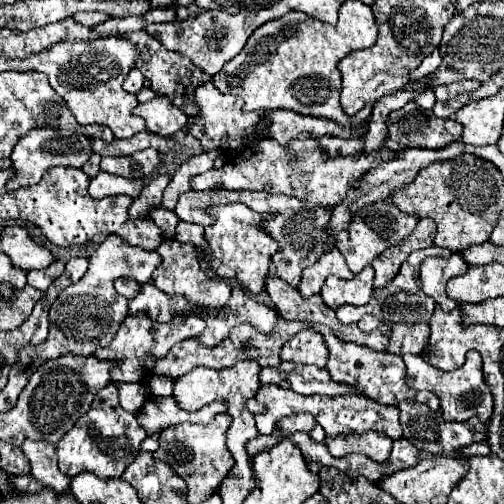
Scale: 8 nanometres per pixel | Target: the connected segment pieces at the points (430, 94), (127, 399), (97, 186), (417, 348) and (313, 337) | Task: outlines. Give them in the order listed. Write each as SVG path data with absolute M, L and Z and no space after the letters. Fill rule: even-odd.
M426 89L426 91L424 91L424 93L420 93L414 101L416 101L422 109L430 111L430 109L434 107L434 103L436 103L436 97L434 97L434 91L432 91L432 89Z
M114 383L118 387L118 395L120 395L120 405L128 411L128 413L136 413L136 409L140 409L144 397L148 395L146 387L142 383Z
M100 171L94 179L90 179L88 193L94 199L104 199L104 197L122 195L122 193L130 197L138 197L142 187L144 187L144 181L134 181L134 179L126 179L126 177L118 177L118 175Z
M428 247L424 251L414 251L408 255L408 259L402 263L398 275L382 289L376 289L372 293L370 303L356 307L356 305L344 305L336 309L336 317L340 323L358 323L362 315L370 313L374 317L378 317L382 323L386 323L390 327L390 353L396 355L406 355L406 353L414 353L420 355L424 351L424 347L428 345L428 337L430 337L430 317L434 313L434 301L422 291L420 285L420 277L418 277L418 269L424 257L450 257L452 251L442 249L442 247Z
M302 329L282 347L280 359L302 365L316 365L324 369L328 361L328 347L320 333L312 329Z

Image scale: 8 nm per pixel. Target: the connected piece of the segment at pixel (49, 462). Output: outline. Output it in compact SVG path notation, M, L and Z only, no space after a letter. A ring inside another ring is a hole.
M26 441L22 445L22 451L30 459L32 465L32 477L42 485L50 487L56 493L64 495L70 489L70 479L58 471L56 467L56 447L48 443L38 443L38 441Z

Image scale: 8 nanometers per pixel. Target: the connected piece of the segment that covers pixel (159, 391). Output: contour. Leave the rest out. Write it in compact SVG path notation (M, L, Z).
M152 375L150 379L148 379L148 387L150 387L150 391L154 393L154 395L172 395L172 391L174 391L174 379L170 379L170 377L162 377L162 375Z

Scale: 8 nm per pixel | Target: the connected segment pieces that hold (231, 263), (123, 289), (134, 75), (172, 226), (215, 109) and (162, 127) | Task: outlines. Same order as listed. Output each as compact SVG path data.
M228 203L228 205L212 205L206 213L214 219L212 225L204 229L204 237L208 241L204 249L204 257L214 271L224 281L236 281L246 291L258 295L264 289L268 269L272 263L272 255L278 251L276 241L272 241L270 233L262 227L270 213L256 213L244 203Z
M118 279L116 281L116 291L122 293L124 297L132 297L132 293L136 293L136 289L140 289L140 285L132 279Z
M132 69L124 81L124 89L126 91L132 91L132 93L138 93L142 89L142 83L144 83L144 75L140 69Z
M154 209L150 213L150 219L158 225L158 229L162 231L164 239L172 239L176 235L176 227L178 227L178 217L172 209Z
M206 81L196 87L194 91L194 103L198 107L198 115L192 117L192 127L190 133L200 139L204 151L212 151L216 147L224 149L224 155L228 153L230 145L224 143L224 137L232 139L232 143L238 143L242 137L250 137L254 133L254 125L260 123L262 113L244 113L242 110L243 100L239 96L224 95L220 93L212 81Z
M158 95L152 101L140 103L134 109L134 115L146 121L146 129L158 135L174 135L176 131L188 125L188 115L182 113L168 97Z

